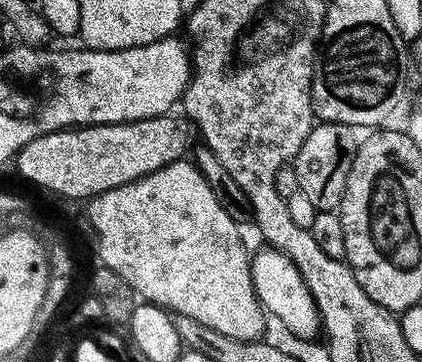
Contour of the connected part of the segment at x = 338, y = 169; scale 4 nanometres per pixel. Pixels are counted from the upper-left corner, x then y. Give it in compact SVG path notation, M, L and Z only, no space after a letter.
M319 121L308 132L304 144L300 144L300 152L292 163L294 178L298 181L299 192L306 197L308 205L314 206L315 211L337 211L341 204L344 188L348 184L348 172L358 151L359 139L354 138L354 134L356 130L353 126Z

